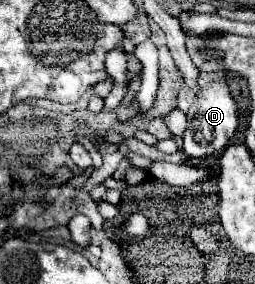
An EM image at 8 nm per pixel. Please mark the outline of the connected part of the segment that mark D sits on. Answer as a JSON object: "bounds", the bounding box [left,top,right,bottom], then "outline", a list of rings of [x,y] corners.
{"bounds":[182,81,238,159],"outline":[[[214,81],[212,85],[200,89],[198,95],[194,97],[186,117],[188,117],[188,127],[186,127],[184,137],[182,137],[182,151],[192,159],[206,157],[206,155],[212,155],[212,153],[220,153],[226,147],[228,139],[234,135],[236,125],[238,125],[236,103],[230,97],[228,85],[222,83],[222,81]]]}

